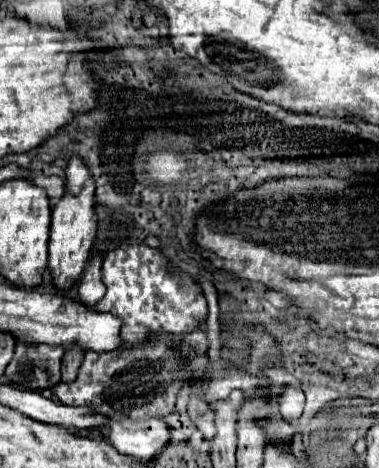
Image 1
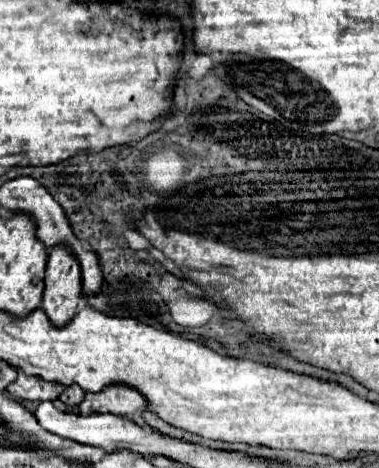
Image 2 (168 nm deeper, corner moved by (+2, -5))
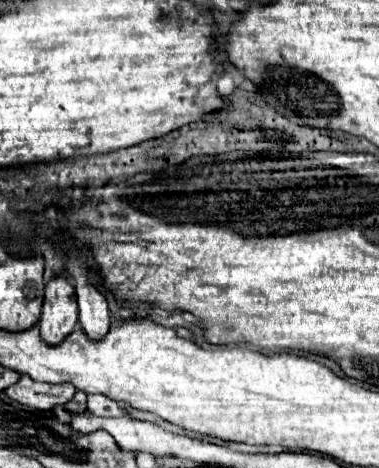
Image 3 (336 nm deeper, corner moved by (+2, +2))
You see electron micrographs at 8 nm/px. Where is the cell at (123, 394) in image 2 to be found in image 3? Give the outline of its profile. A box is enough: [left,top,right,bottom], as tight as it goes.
[87,394,125,416]

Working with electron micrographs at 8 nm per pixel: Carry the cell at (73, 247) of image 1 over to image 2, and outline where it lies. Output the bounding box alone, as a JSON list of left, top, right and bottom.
[41,245,81,325]

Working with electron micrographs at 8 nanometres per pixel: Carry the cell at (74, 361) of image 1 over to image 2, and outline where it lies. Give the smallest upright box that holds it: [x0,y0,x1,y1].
[61,385,83,407]

